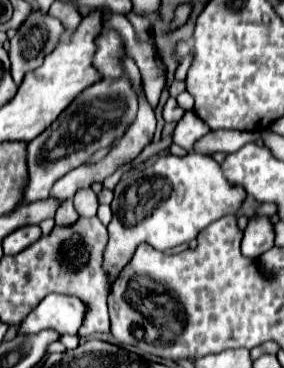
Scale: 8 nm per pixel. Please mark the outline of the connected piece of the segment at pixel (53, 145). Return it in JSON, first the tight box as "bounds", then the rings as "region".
{"bounds":[24,76,140,202],"region":[[[128,76],[120,80],[102,80],[86,88],[72,104],[28,144],[28,172],[30,180],[24,192],[24,202],[42,200],[52,190],[52,184],[70,170],[86,164],[94,152],[118,142],[128,126],[136,120],[140,90],[136,90]]]}

